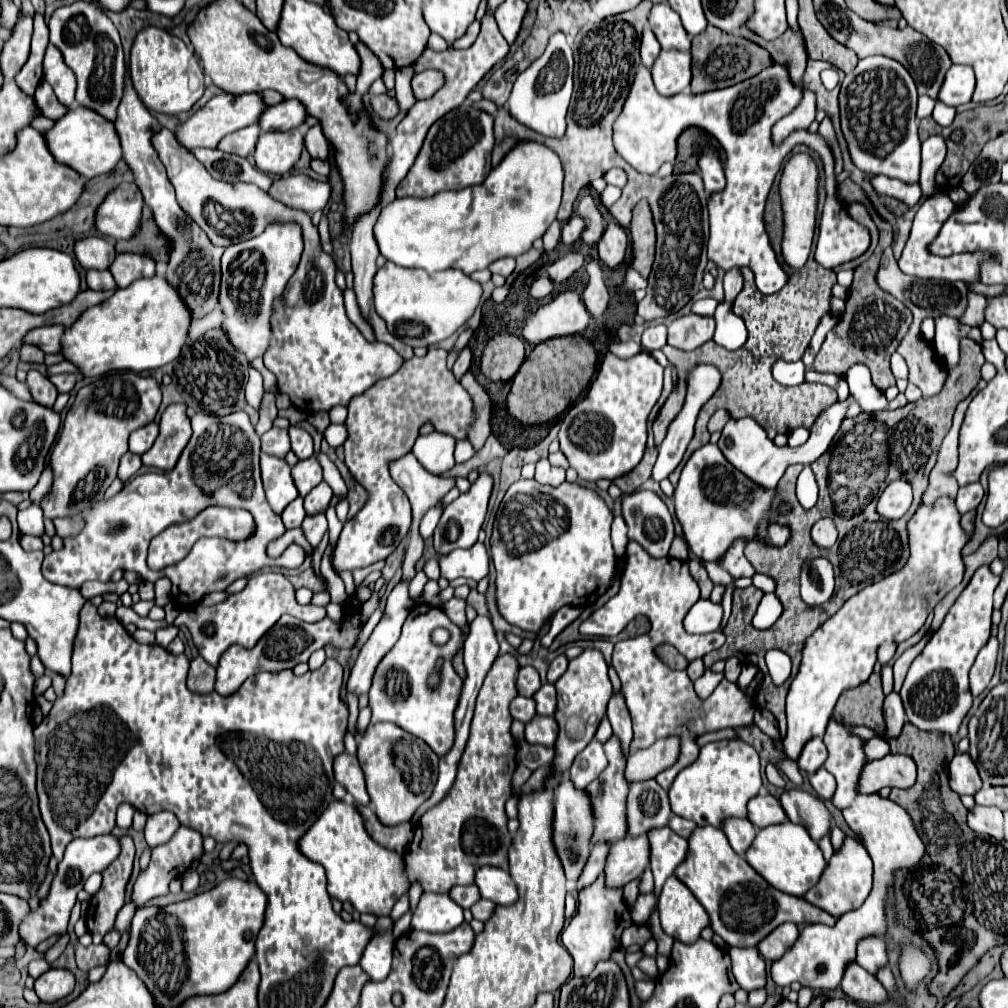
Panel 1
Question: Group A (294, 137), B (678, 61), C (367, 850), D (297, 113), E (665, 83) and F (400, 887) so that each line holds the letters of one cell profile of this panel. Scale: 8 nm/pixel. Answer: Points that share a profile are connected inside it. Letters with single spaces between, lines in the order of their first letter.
A
B E
C F
D

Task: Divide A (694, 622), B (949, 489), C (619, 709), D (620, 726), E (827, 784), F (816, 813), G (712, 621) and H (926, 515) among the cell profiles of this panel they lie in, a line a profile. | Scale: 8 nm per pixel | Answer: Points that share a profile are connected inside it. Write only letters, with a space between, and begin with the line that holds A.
A G
B
C D
E
F
H

